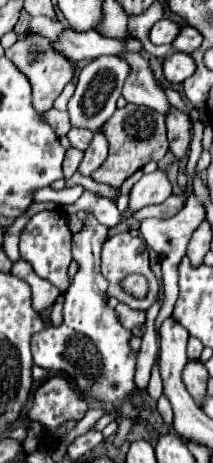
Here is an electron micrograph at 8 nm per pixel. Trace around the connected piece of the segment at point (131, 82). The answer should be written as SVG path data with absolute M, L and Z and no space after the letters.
M139 53L121 54L119 57L131 64L129 78L125 80L125 86L123 86L123 98L131 104L149 106L161 114L167 114L169 102L165 94L155 86L149 64Z

